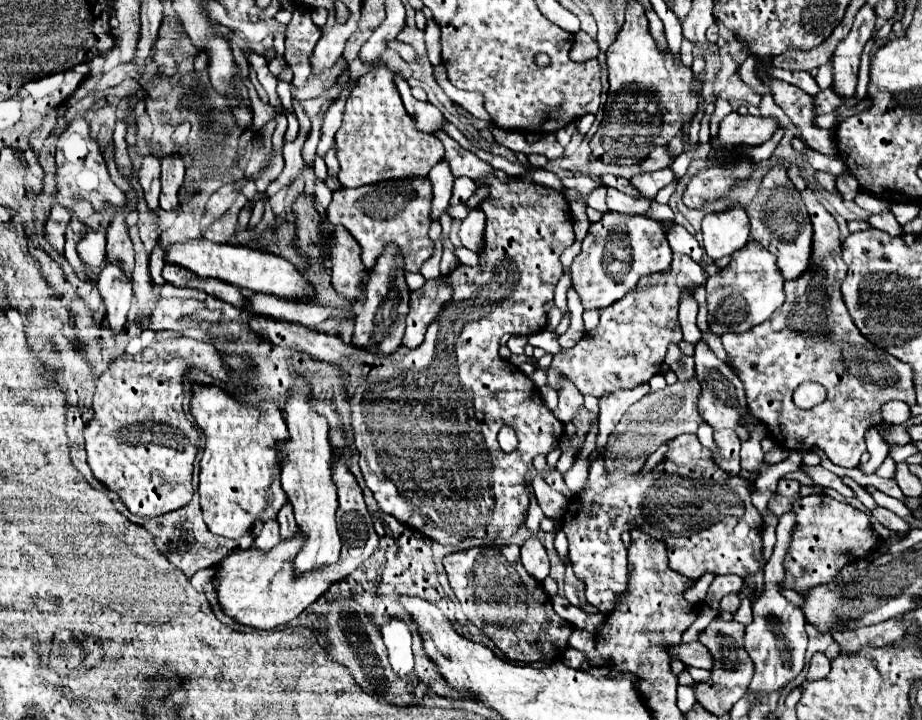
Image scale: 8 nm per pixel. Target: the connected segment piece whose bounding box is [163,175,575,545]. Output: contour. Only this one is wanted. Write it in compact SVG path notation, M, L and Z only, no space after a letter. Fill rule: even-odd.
M485 175L475 179L475 183L477 187L485 185L489 189L487 197L479 203L479 209L485 213L485 245L483 253L479 255L479 265L457 265L457 269L447 275L453 291L445 281L431 279L421 289L411 293L407 327L401 343L407 349L399 347L393 357L375 357L369 351L343 343L339 337L329 337L291 321L253 313L247 305L247 297L235 285L219 279L197 277L177 265L163 267L163 279L167 283L203 291L245 311L249 327L267 341L297 349L305 355L311 355L315 361L337 365L343 371L343 377L349 381L347 393L351 403L353 445L359 451L359 467L365 485L373 491L379 507L385 513L393 515L411 529L423 531L429 539L441 545L457 545L461 543L459 539L471 535L477 539L489 539L491 543L493 539L507 539L519 527L523 527L525 513L529 509L529 497L523 487L525 471L537 453L549 453L563 437L563 423L559 423L545 407L535 383L523 375L519 367L499 357L499 339L505 333L533 335L547 327L547 313L543 305L553 299L555 285L561 279L563 267L559 257L563 249L575 243L569 203L561 191L543 187L531 177L507 177L501 181L495 175ZM503 425L513 427L519 439L517 449L511 453L501 451L497 443L497 433Z

